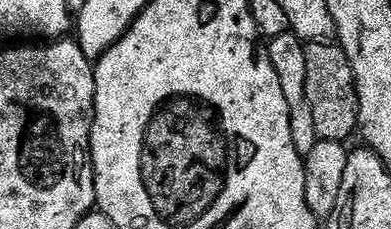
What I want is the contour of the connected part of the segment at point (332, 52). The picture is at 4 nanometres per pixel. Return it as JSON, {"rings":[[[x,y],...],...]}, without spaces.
{"rings":[[[308,42],[306,48],[305,96],[313,112],[313,128],[317,128],[317,136],[322,141],[346,143],[347,137],[359,130],[359,97],[353,68],[338,44]]]}

